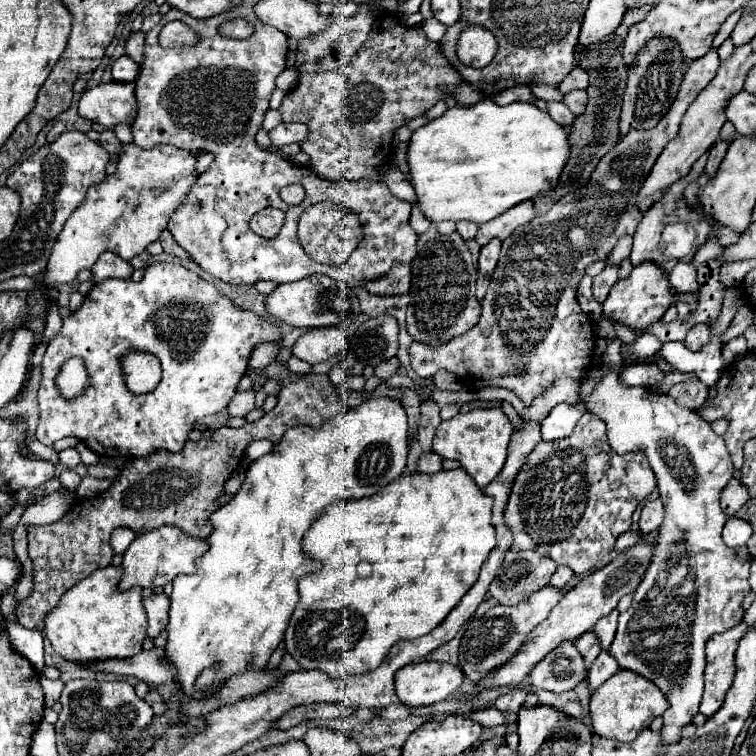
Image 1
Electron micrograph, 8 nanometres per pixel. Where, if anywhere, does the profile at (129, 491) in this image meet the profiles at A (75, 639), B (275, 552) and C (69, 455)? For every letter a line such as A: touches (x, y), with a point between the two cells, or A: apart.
A: touches (69, 589)
B: touches (211, 523)
C: apart

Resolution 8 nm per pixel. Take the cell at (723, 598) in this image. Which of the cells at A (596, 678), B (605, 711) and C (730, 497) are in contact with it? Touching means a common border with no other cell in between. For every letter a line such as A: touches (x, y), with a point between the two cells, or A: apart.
A: touches (614, 659)
B: touches (654, 683)
C: touches (720, 496)

